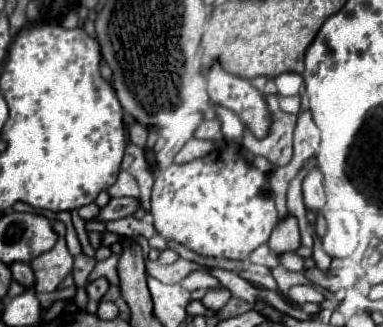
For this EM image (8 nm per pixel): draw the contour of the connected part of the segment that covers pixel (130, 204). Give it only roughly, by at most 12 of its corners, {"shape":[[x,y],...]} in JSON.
{"shape":[[132,197],[110,199],[100,209],[98,221],[128,217],[140,209]]}

